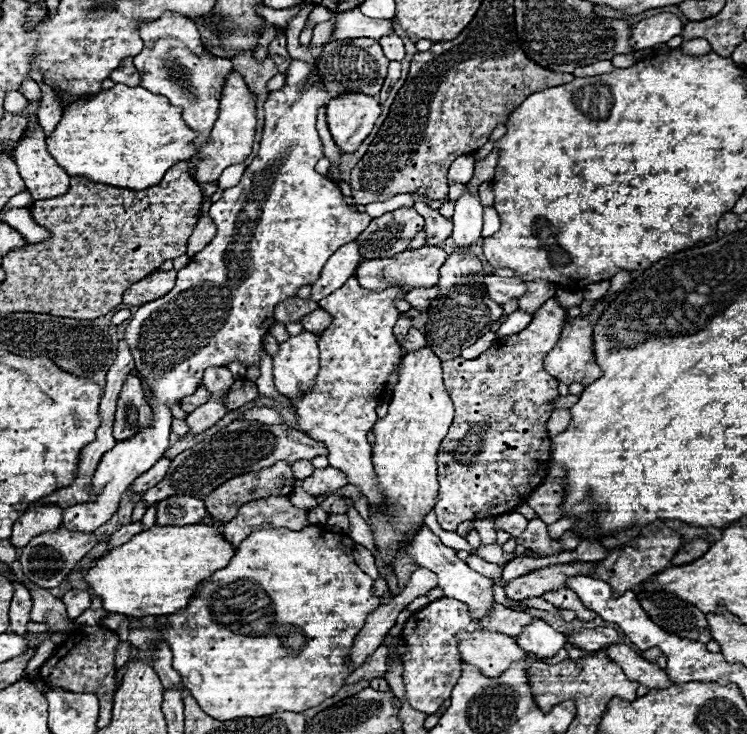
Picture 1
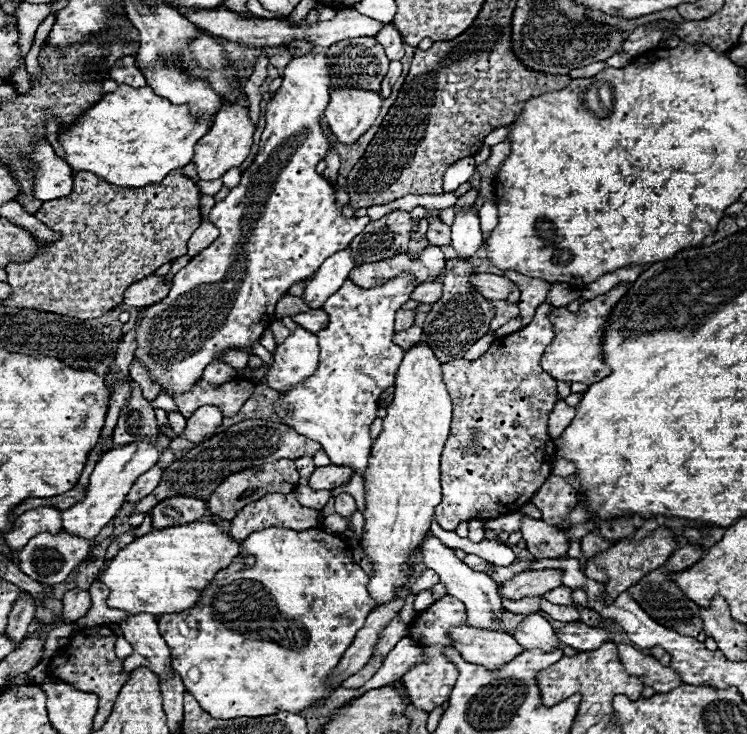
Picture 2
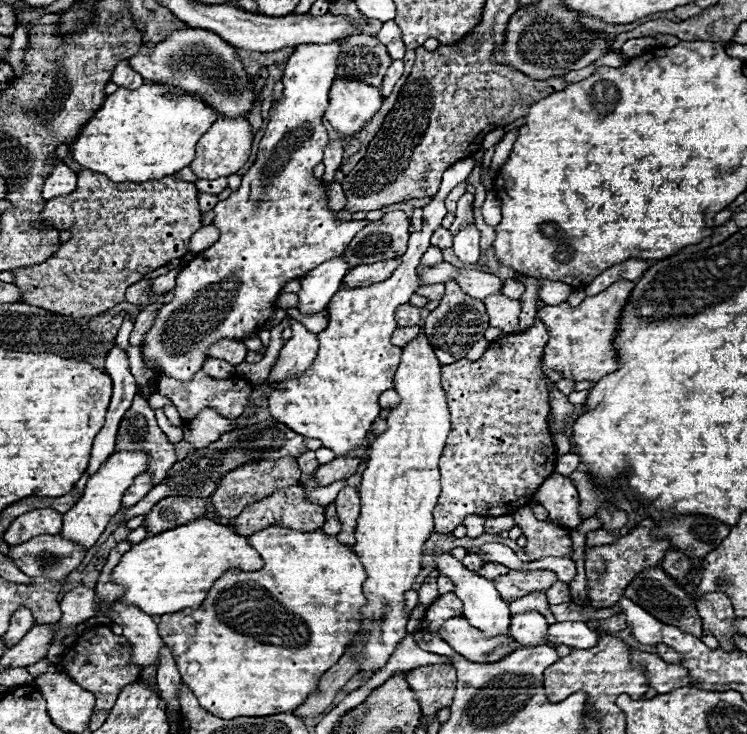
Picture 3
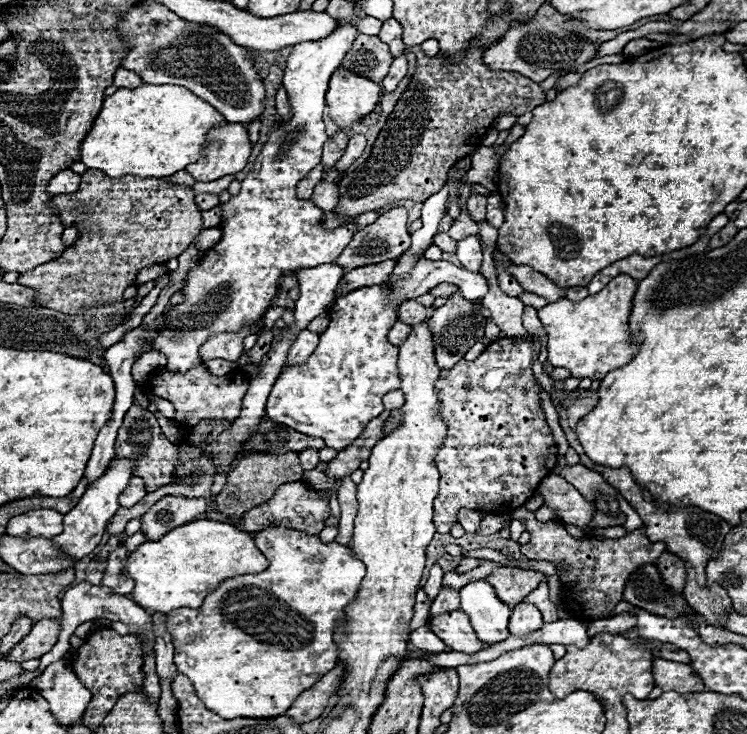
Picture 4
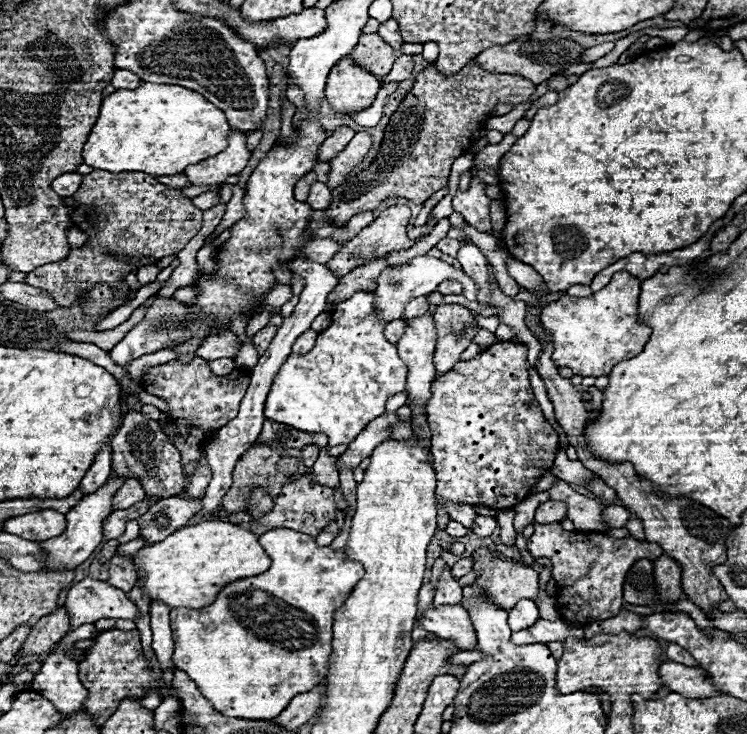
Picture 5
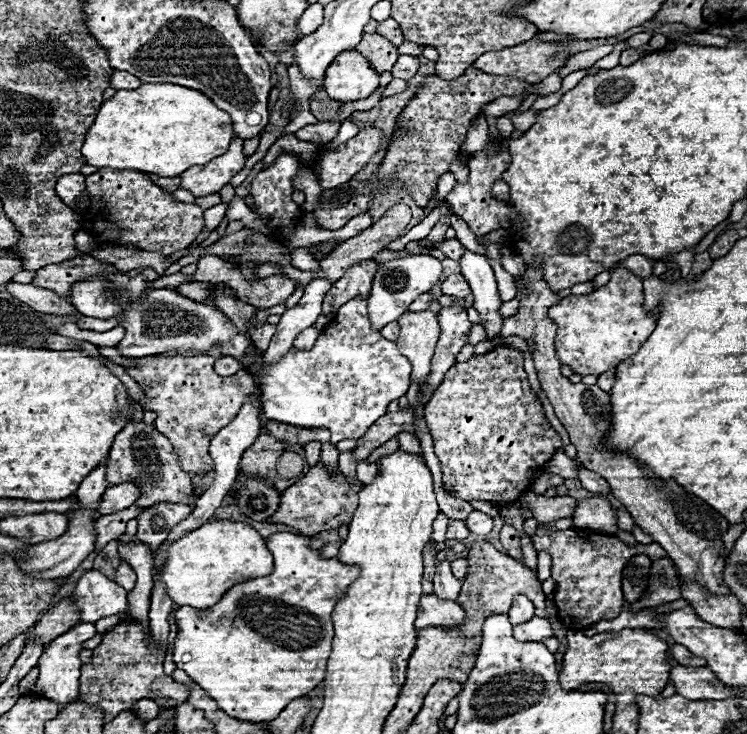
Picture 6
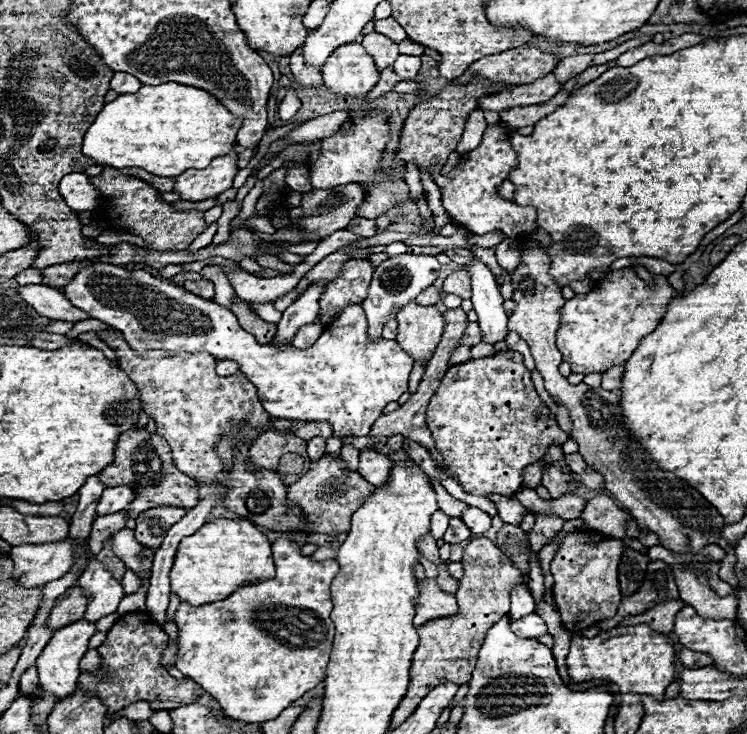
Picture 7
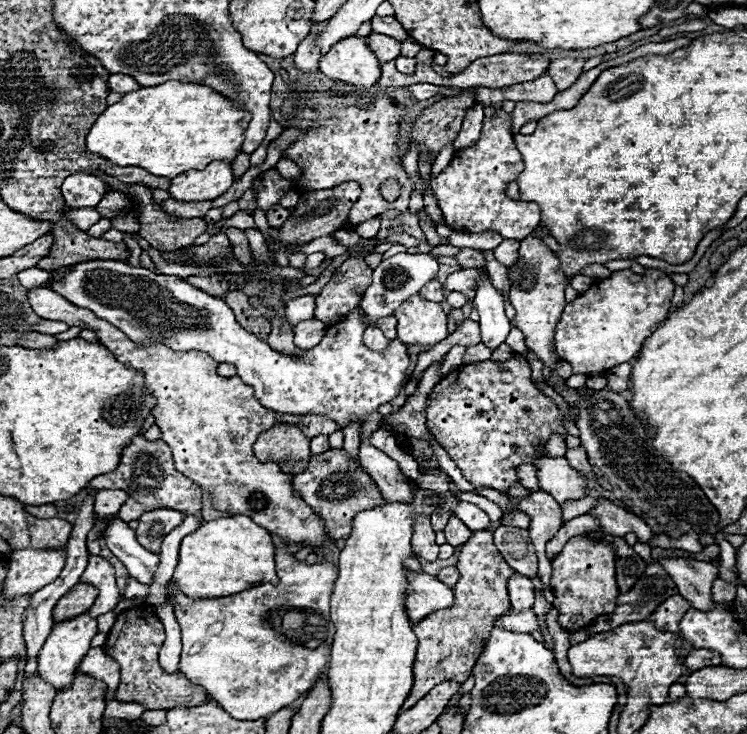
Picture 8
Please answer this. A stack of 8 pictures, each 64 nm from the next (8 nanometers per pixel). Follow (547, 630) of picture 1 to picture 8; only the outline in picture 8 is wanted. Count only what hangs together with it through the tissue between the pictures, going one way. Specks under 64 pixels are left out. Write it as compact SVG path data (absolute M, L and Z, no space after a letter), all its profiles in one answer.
M514 574L508 582L508 594L510 594L510 604L514 612L522 612L522 610L532 610L534 604L534 586L530 582L528 576L522 574Z

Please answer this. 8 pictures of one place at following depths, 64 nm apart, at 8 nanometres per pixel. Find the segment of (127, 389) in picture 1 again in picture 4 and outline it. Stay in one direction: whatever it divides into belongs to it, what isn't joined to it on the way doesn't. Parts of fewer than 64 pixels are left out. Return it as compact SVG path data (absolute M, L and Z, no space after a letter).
M134 404L126 416L124 416L124 422L118 430L118 438L116 438L116 456L126 456L126 458L134 458L136 460L136 470L134 474L144 478L146 482L146 488L148 492L154 492L156 488L160 486L166 486L172 482L172 474L174 474L174 468L176 468L176 462L178 462L178 446L172 444L160 430L154 414L138 404Z

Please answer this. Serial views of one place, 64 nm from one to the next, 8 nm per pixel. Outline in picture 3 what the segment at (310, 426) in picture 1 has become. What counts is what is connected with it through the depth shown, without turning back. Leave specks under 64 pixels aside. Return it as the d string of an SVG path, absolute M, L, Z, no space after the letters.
M466 158L458 164L452 164L444 172L440 190L436 192L434 200L422 208L422 230L410 234L408 250L402 256L402 266L398 266L388 280L368 288L342 286L340 292L334 294L334 298L326 306L330 324L318 334L320 350L314 360L314 366L308 368L302 376L282 382L276 390L272 390L268 398L270 414L278 422L286 424L288 428L306 438L322 440L322 446L332 450L336 458L346 456L354 450L368 448L368 430L380 414L378 396L388 388L394 388L394 374L402 356L402 348L390 342L390 336L396 328L394 310L400 304L406 304L420 284L416 266L426 248L430 246L430 236L434 228L440 226L446 214L444 196L450 194L460 182L464 182L472 168L474 160Z

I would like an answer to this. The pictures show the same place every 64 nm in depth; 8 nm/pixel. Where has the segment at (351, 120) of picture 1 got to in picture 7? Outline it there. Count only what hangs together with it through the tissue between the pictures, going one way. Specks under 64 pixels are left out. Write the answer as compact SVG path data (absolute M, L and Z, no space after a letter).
M354 42L338 48L322 66L324 84L338 96L364 96L380 78L380 70L364 48Z

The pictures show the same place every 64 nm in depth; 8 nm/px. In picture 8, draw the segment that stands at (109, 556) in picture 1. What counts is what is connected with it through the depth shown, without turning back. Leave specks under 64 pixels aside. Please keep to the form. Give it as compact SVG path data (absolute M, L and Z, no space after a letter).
M244 514L204 522L196 532L182 540L174 584L192 600L224 598L246 588L278 582L274 568L274 544L270 532Z

